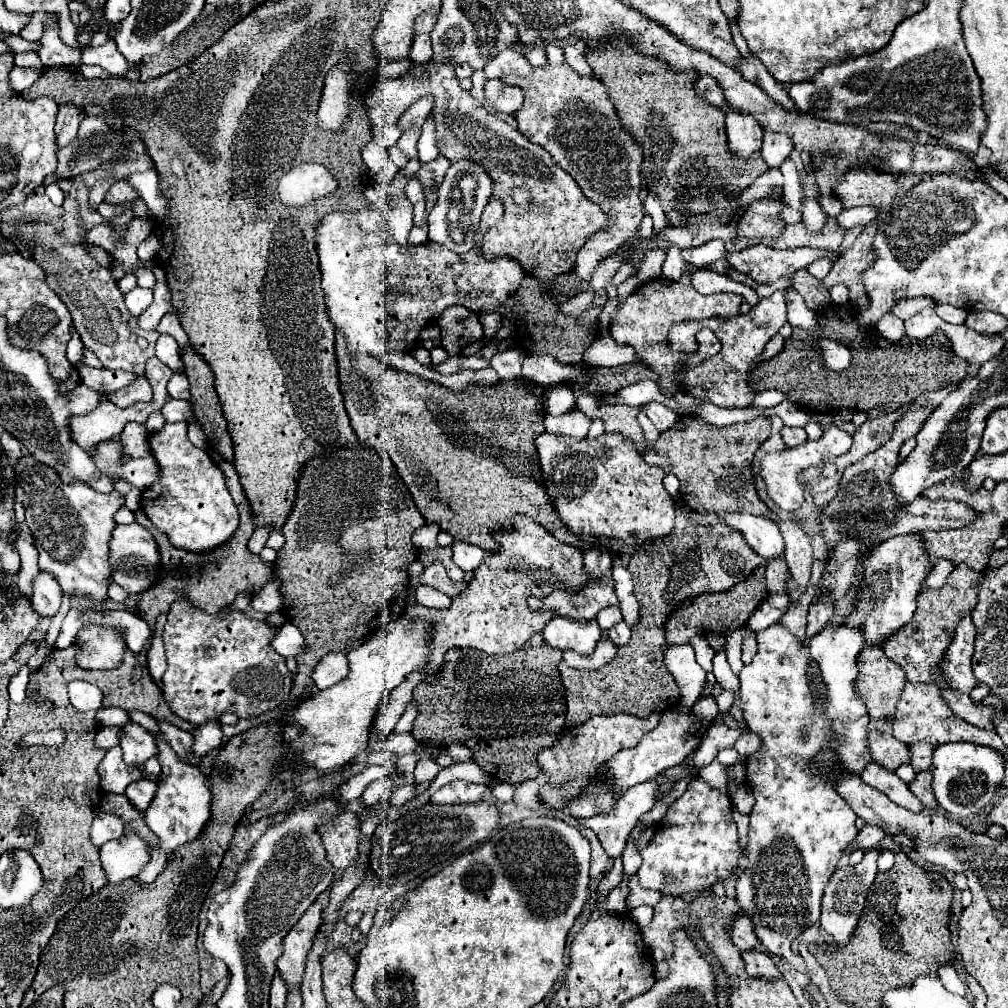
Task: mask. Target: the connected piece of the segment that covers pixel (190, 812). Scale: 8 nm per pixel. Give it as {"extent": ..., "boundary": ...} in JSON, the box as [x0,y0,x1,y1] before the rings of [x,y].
{"extent":[128,710,210,884],"boundary":[[[138,710],[128,712],[128,716],[131,721],[139,723],[154,734],[158,745],[160,764],[162,764],[162,772],[158,776],[156,796],[150,802],[148,810],[144,812],[144,820],[146,820],[148,828],[160,840],[158,848],[152,850],[152,854],[150,854],[150,864],[142,870],[142,874],[138,874],[138,882],[150,884],[156,880],[160,870],[166,866],[166,856],[172,850],[176,850],[178,846],[188,844],[190,840],[198,838],[198,832],[202,832],[202,828],[206,826],[206,820],[210,820],[210,788],[206,784],[206,774],[198,766],[182,762],[176,756],[176,752],[162,740],[155,718]]]}

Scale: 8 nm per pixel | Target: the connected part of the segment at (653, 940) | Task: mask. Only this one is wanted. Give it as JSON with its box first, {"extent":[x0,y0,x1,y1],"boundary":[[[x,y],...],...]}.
{"extent":[642,894,746,990],"boundary":[[[700,894],[696,896],[690,906],[686,906],[686,902],[680,898],[671,896],[662,896],[659,902],[653,907],[652,922],[642,928],[642,940],[648,948],[660,948],[666,956],[670,956],[674,952],[674,944],[672,944],[672,934],[676,930],[688,930],[688,932],[698,932],[702,936],[702,940],[708,944],[708,948],[712,950],[714,958],[722,964],[726,976],[728,976],[728,984],[726,990],[736,990],[738,982],[746,976],[744,972],[744,960],[738,952],[738,948],[734,948],[734,944],[730,942],[730,928],[734,918],[740,912],[738,902],[734,902],[732,898],[718,898],[714,894]]]}

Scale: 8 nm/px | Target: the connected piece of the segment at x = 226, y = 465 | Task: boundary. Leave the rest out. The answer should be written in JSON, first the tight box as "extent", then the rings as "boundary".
{"extent":[136,454,270,630],"boundary":[[[214,454],[214,462],[226,474],[226,486],[228,486],[228,490],[232,494],[232,500],[236,502],[236,506],[240,510],[238,532],[234,534],[234,540],[230,544],[226,544],[226,548],[218,548],[218,552],[206,552],[206,554],[194,554],[194,552],[180,550],[180,548],[170,544],[168,536],[155,528],[142,510],[136,510],[136,522],[142,524],[146,530],[151,531],[152,536],[156,538],[156,542],[160,546],[160,552],[162,552],[160,582],[154,588],[150,588],[144,594],[140,594],[142,600],[140,600],[140,606],[138,606],[144,612],[142,618],[146,618],[146,622],[150,624],[152,630],[154,630],[154,624],[156,624],[156,616],[160,612],[168,612],[170,604],[178,596],[186,596],[196,608],[202,608],[204,612],[210,612],[210,610],[218,612],[218,608],[228,606],[234,600],[234,596],[238,596],[238,592],[254,592],[254,594],[258,594],[260,588],[264,586],[264,582],[268,580],[270,568],[260,560],[260,556],[254,556],[248,550],[248,540],[250,540],[250,536],[254,532],[254,524],[252,524],[252,520],[248,520],[250,508],[246,504],[238,474],[236,474],[234,466],[230,462],[226,462],[224,458],[220,458],[218,454]]]}

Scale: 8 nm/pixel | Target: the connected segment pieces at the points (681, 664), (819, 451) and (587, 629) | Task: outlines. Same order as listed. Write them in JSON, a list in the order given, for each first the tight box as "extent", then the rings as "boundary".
[{"extent":[664,644,706,708],"boundary":[[[668,644],[664,646],[664,662],[680,688],[678,706],[690,708],[698,700],[706,678],[706,672],[694,660],[694,648],[690,644]]]},{"extent":[760,426,852,512],"boundary":[[[830,426],[824,430],[820,440],[806,440],[804,444],[796,448],[786,448],[784,452],[772,452],[766,454],[764,460],[760,462],[760,476],[768,486],[768,496],[774,500],[774,504],[786,512],[798,510],[804,504],[804,484],[798,480],[800,472],[810,468],[810,466],[820,466],[826,460],[832,460],[834,456],[842,456],[850,450],[852,446],[852,436],[836,426]]]},{"extent":[544,616,602,654],"boundary":[[[566,616],[552,618],[544,628],[544,640],[554,648],[570,648],[578,654],[592,654],[596,642],[600,640],[602,630],[598,628],[596,620],[576,622]]]}]

